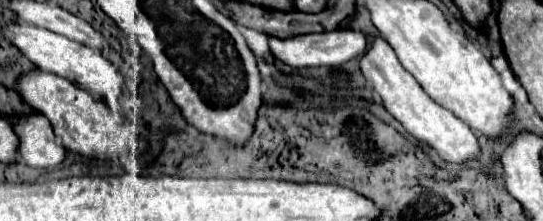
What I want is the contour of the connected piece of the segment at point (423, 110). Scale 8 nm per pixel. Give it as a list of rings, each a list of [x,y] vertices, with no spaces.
[[[375,37],[373,43],[369,45],[369,49],[363,53],[363,57],[359,59],[359,69],[363,73],[363,77],[367,79],[367,83],[373,87],[373,91],[381,97],[383,107],[419,141],[429,143],[433,149],[437,149],[437,153],[451,163],[463,163],[467,159],[473,159],[479,155],[479,143],[477,137],[473,135],[473,131],[469,127],[465,127],[465,123],[461,123],[461,119],[457,119],[449,109],[441,107],[439,103],[435,103],[425,91],[423,87],[415,81],[415,77],[399,63],[395,51],[381,39]]]

